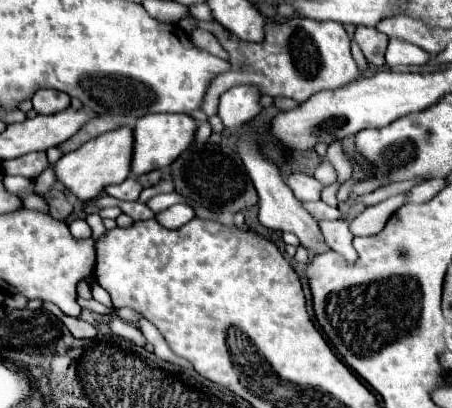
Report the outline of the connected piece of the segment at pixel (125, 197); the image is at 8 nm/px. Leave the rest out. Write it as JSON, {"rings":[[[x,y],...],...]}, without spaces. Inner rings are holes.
{"rings":[[[128,177],[124,183],[120,185],[110,185],[104,189],[104,193],[120,199],[120,201],[138,201],[138,195],[142,191],[142,185],[134,179],[134,177]]]}

